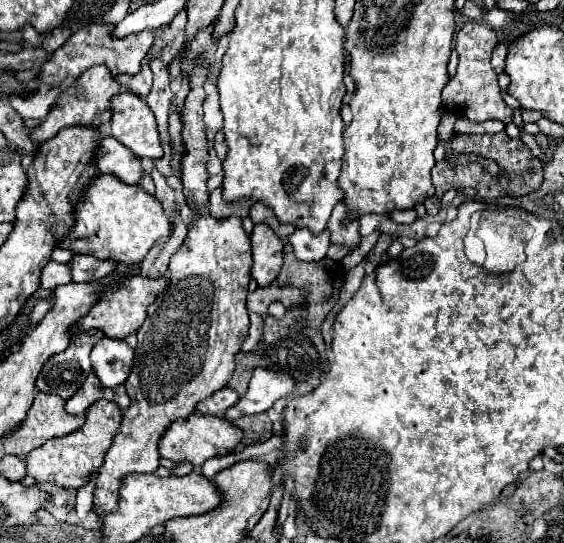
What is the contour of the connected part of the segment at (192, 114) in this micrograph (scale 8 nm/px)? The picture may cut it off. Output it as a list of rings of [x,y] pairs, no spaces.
[[[193,67],[189,73],[191,91],[183,105],[183,143],[185,143],[185,157],[181,159],[181,181],[183,181],[183,193],[187,199],[187,205],[195,211],[193,221],[189,223],[189,235],[179,247],[179,251],[171,257],[167,279],[167,289],[155,299],[155,303],[147,309],[147,319],[137,331],[137,349],[135,349],[135,367],[131,369],[129,379],[125,381],[127,395],[131,399],[131,405],[123,411],[121,427],[105,455],[105,463],[99,469],[97,475],[97,487],[95,487],[95,511],[109,513],[117,509],[117,497],[119,497],[119,479],[129,473],[153,473],[159,467],[159,453],[157,453],[157,441],[165,433],[171,421],[179,417],[189,417],[195,405],[203,399],[207,399],[217,389],[225,387],[231,379],[231,373],[235,369],[235,353],[239,351],[241,339],[249,331],[249,313],[245,309],[245,295],[249,285],[249,269],[251,269],[252,253],[250,237],[245,235],[241,219],[239,217],[227,217],[223,221],[217,221],[209,215],[209,193],[207,193],[207,137],[203,127],[203,83],[209,75],[207,67]]]

